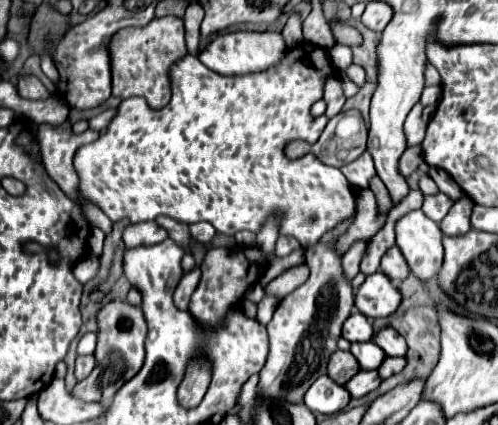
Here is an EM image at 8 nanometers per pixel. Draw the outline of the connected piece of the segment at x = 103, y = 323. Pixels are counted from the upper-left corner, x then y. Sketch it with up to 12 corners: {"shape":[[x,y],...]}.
{"shape":[[121,299],[99,315],[91,375],[71,395],[109,403],[141,369],[145,317]]}

